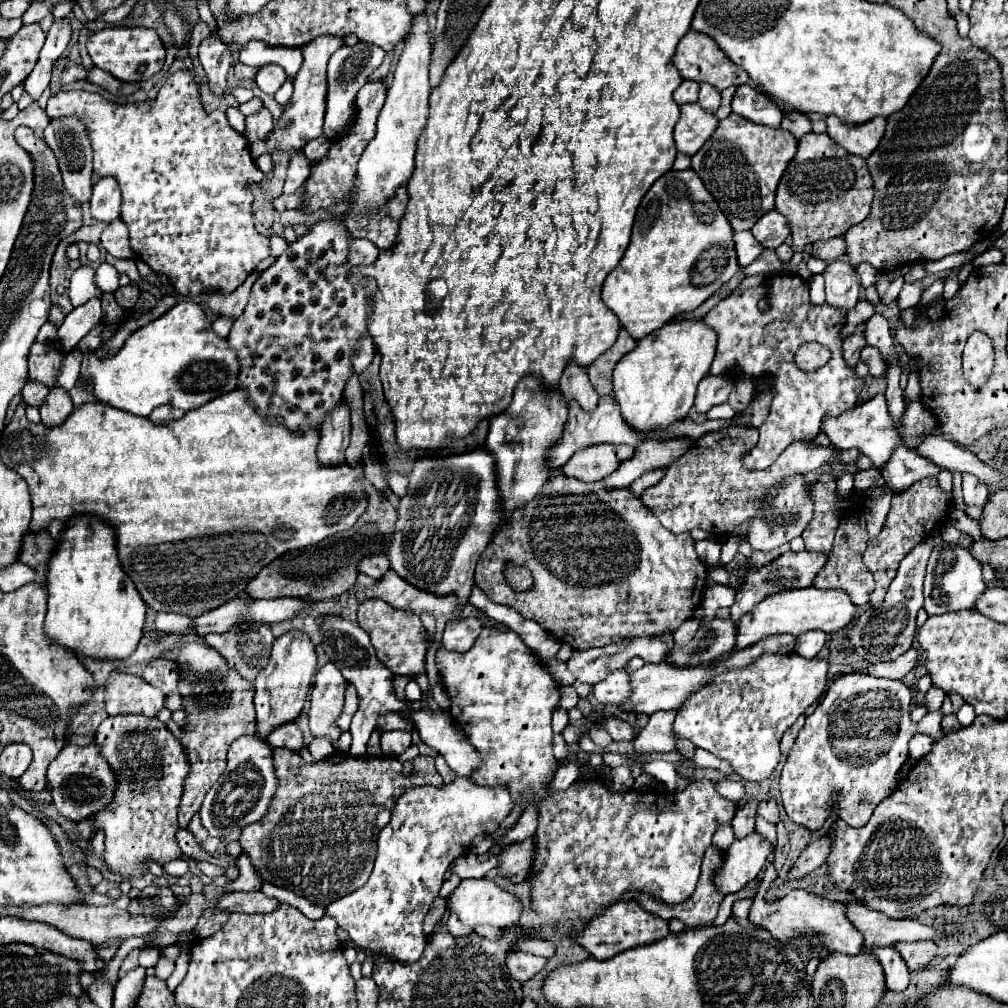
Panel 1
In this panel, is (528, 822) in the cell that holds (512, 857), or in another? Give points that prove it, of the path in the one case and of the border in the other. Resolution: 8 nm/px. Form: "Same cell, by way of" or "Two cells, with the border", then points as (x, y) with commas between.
Two cells, with the border (503, 846), (520, 843), (521, 841), (524, 841), (525, 839), (534, 836)

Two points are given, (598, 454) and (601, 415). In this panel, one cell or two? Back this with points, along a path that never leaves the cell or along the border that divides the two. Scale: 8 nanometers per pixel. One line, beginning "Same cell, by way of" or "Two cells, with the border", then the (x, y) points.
Two cells, with the border (560, 472), (567, 464), (567, 461), (581, 449), (603, 443), (616, 446)

